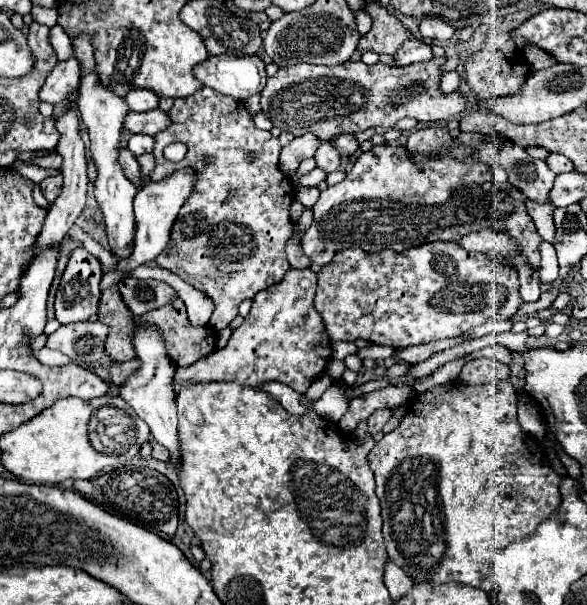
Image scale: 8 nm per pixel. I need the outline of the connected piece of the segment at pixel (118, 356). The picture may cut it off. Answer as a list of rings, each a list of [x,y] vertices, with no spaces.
[[[116,286],[108,288],[100,298],[98,318],[110,328],[106,338],[106,354],[114,362],[128,362],[136,358],[136,350],[132,344],[134,336],[134,316],[128,306],[122,302],[122,296]]]

